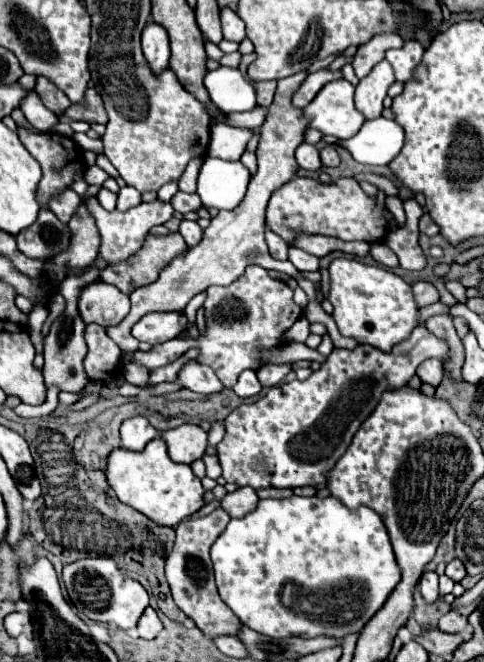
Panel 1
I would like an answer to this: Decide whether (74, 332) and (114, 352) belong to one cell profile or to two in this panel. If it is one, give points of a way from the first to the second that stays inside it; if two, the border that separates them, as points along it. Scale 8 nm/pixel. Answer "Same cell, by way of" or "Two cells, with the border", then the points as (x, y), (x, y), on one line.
Two cells, with the border (87, 324), (87, 327), (85, 328), (87, 355), (83, 360), (83, 364), (86, 373), (88, 374), (88, 377), (91, 380)

